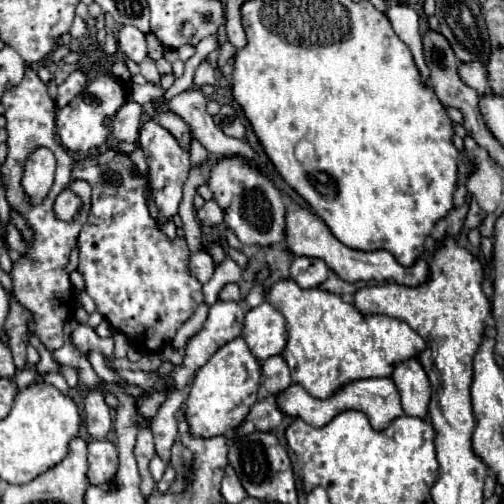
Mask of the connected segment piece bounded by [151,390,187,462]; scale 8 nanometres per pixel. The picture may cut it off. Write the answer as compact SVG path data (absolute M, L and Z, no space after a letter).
M179 390L171 392L169 400L161 406L159 414L155 416L155 420L151 424L151 432L155 438L155 450L163 462L169 462L171 446L177 438L177 412L181 410L181 404L187 397L184 392Z

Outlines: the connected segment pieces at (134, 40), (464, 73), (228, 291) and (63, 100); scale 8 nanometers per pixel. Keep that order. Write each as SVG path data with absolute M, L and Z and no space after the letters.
M123 26L119 30L119 50L127 54L127 58L131 58L133 62L141 64L147 56L145 34L139 32L135 26Z
M469 62L469 64L461 64L459 74L463 78L465 84L469 84L471 88L475 88L479 92L479 96L491 94L491 86L487 80L487 72L479 62Z
M227 284L223 288L223 292L219 294L219 300L221 302L239 302L239 288L237 288L237 284Z
M77 70L77 72L69 74L69 78L59 86L57 108L63 108L63 106L69 104L79 92L83 92L87 80L89 80L89 76L87 76L87 72L83 72L83 70Z

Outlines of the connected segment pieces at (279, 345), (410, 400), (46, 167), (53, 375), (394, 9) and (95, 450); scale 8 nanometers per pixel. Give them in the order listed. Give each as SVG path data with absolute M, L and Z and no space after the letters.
M267 302L257 308L245 310L243 338L259 360L267 360L283 352L287 342L283 316Z
M409 358L405 362L399 362L391 376L389 376L397 392L401 396L401 406L407 416L417 416L417 418L427 418L427 406L431 400L431 384L427 380L427 374L423 366L419 364L417 358Z
M46 148L35 150L25 161L23 188L31 196L33 204L41 204L41 200L47 196L54 181L55 170L54 154Z
M49 372L49 374L45 374L43 376L45 378L45 382L49 382L49 384L53 384L55 388L59 388L63 394L67 394L69 392L69 386L67 386L67 382L65 382L65 378L59 374L59 372Z
M391 4L389 12L387 12L395 34L411 48L415 64L419 66L421 78L423 82L427 82L427 66L423 62L423 46L421 46L421 34L419 34L419 26L417 26L417 12L413 8L409 8L407 4Z
M89 440L89 484L109 484L115 480L115 468L119 466L117 460L117 446L109 440Z

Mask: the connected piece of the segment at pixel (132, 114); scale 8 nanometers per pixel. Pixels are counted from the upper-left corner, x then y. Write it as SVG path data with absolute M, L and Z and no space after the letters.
M137 102L123 104L123 108L119 108L115 122L113 122L113 136L117 140L137 142L139 128L141 128L141 112L143 108Z

